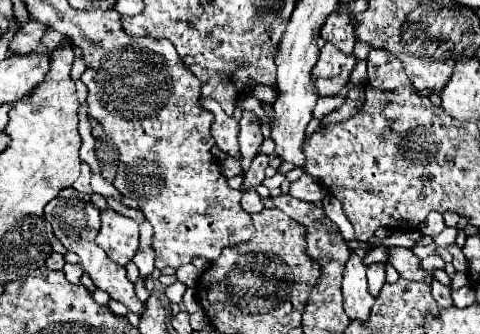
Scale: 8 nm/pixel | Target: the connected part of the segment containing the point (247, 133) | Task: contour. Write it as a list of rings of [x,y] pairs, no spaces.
[[[243,113],[243,119],[241,119],[241,131],[239,131],[239,151],[241,151],[241,167],[243,167],[243,173],[249,171],[255,155],[259,153],[261,149],[261,143],[263,143],[263,135],[261,135],[261,129],[257,123],[253,123],[251,119],[255,119],[253,113]]]

